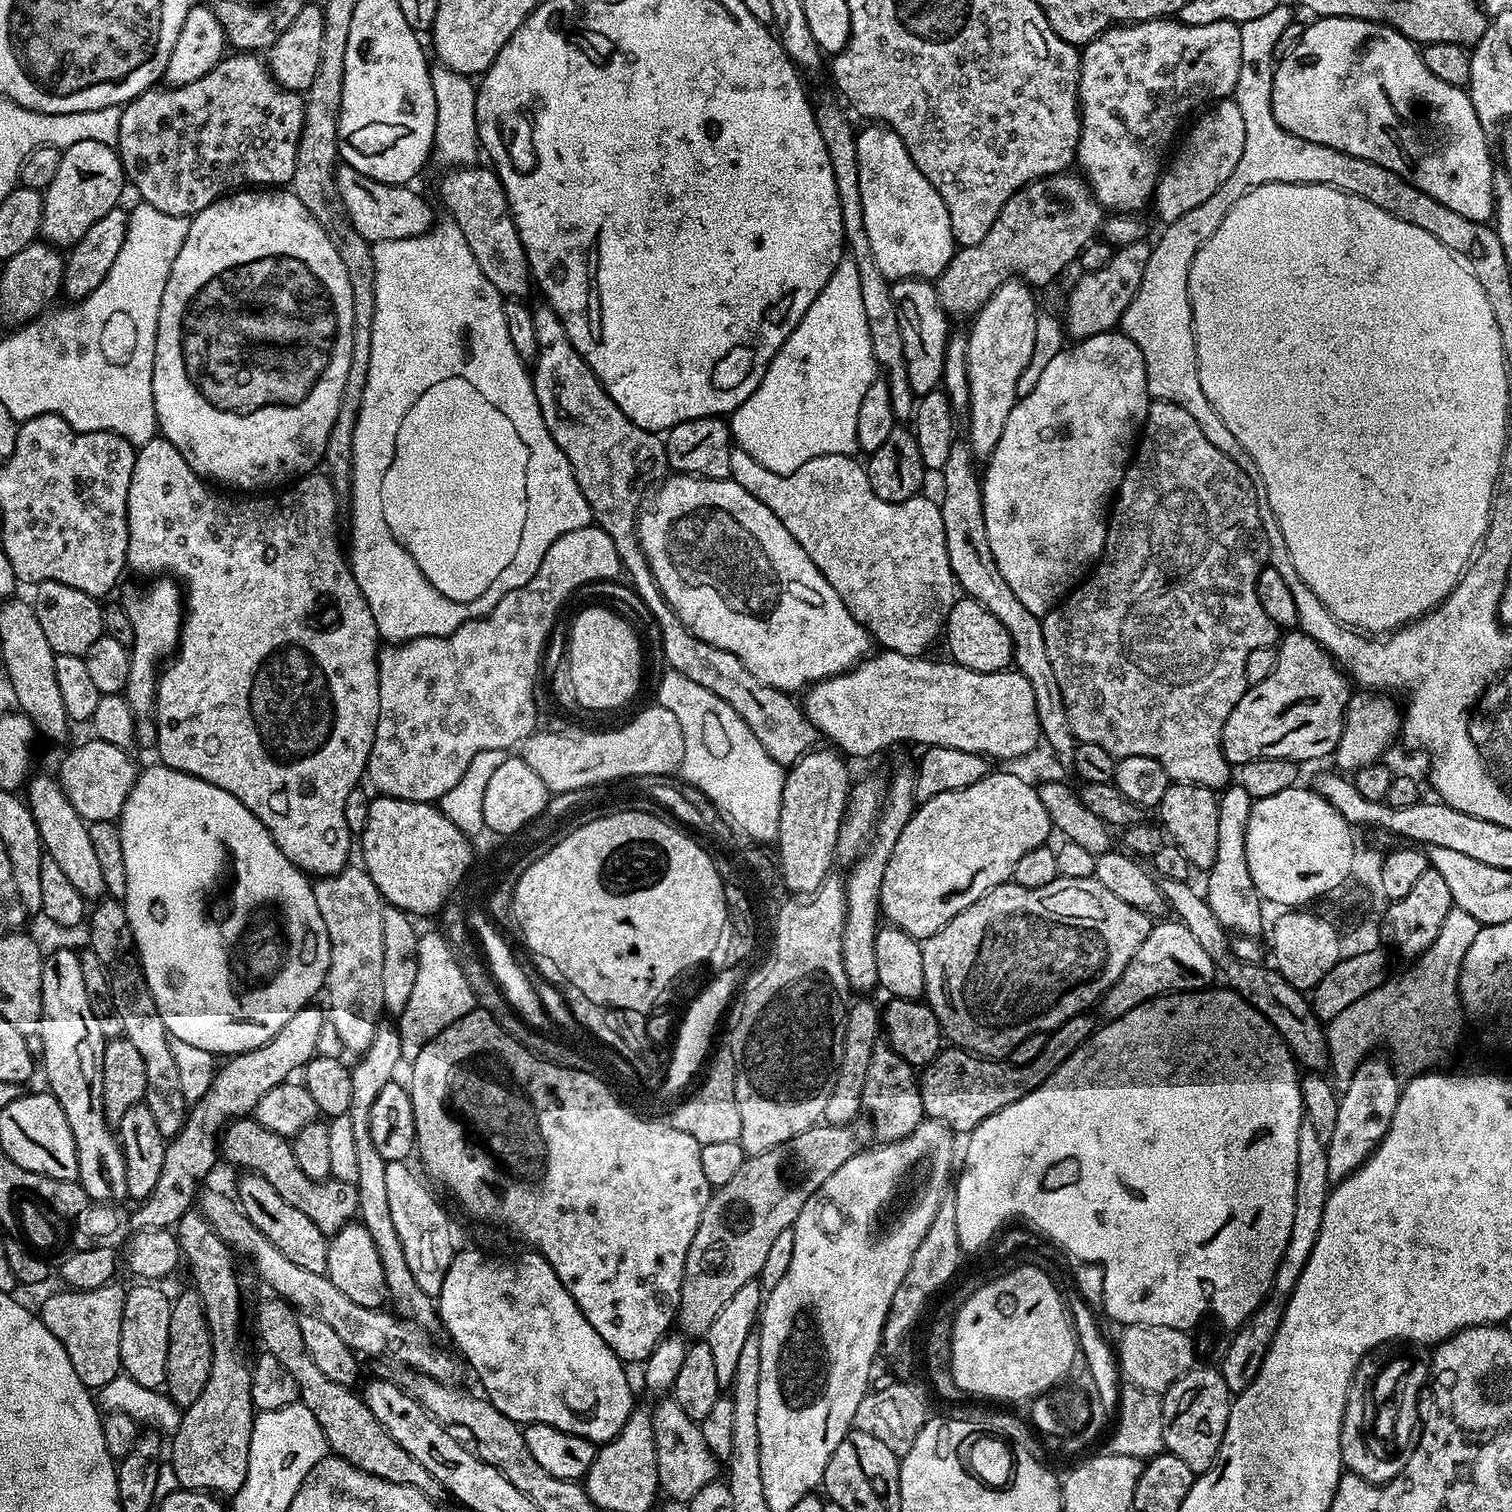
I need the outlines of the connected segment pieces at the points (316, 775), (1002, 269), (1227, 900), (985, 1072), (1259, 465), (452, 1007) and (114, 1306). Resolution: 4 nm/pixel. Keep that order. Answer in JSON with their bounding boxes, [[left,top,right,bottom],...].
[[127,438,380,878],[934,171,1106,317],[1206,782,1266,938],[918,1014,1098,1133],[1188,184,1510,634],[398,931,476,1062],[38,1282,125,1390]]

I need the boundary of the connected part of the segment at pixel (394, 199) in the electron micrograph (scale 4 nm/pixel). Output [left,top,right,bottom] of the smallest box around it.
[336,163,433,244]

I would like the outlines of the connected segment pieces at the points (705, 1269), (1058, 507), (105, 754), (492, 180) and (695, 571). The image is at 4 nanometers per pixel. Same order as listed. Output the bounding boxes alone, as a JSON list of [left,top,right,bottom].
[[676,1122,861,1337],[982,330,1150,617],[58,738,138,824],[440,167,534,298],[638,474,874,694]]

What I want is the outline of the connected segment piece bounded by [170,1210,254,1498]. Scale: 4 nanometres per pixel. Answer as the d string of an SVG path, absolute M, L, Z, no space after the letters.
M189 1210L182 1214L182 1218L174 1226L176 1233L176 1241L180 1247L180 1255L183 1263L188 1264L188 1268L192 1271L192 1280L194 1283L194 1290L200 1295L202 1306L206 1310L206 1322L210 1326L210 1334L212 1335L212 1365L210 1366L210 1379L206 1381L205 1388L202 1389L202 1395L198 1398L198 1402L194 1402L190 1407L183 1409L180 1417L180 1424L176 1431L171 1433L170 1440L172 1440L172 1472L176 1475L176 1480L181 1489L191 1490L194 1492L210 1492L219 1494L224 1498L231 1498L235 1496L238 1490L242 1490L242 1482L246 1482L246 1470L248 1469L248 1459L250 1458L250 1438L252 1437L252 1422L254 1419L254 1409L252 1406L252 1399L250 1398L250 1378L252 1377L252 1370L250 1367L249 1357L244 1357L244 1348L240 1345L240 1280L236 1277L236 1266L232 1262L233 1251L228 1247L227 1242L217 1234L210 1222L198 1210Z

